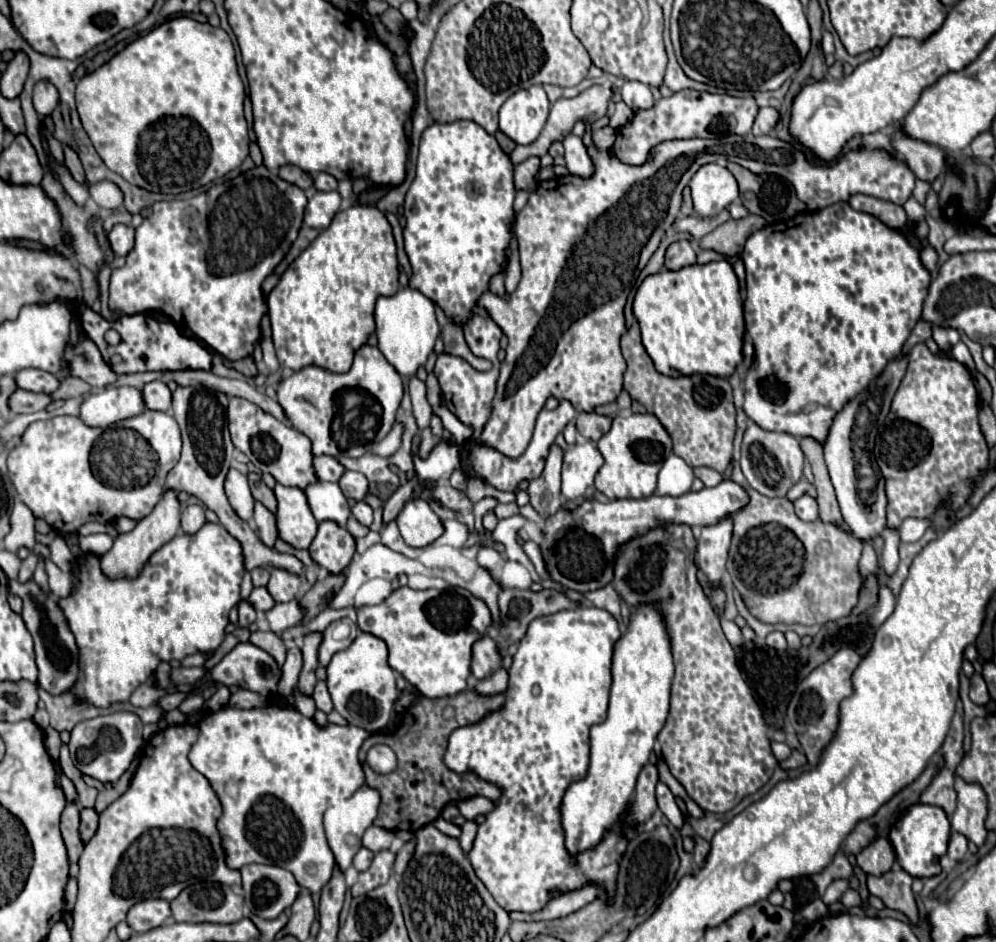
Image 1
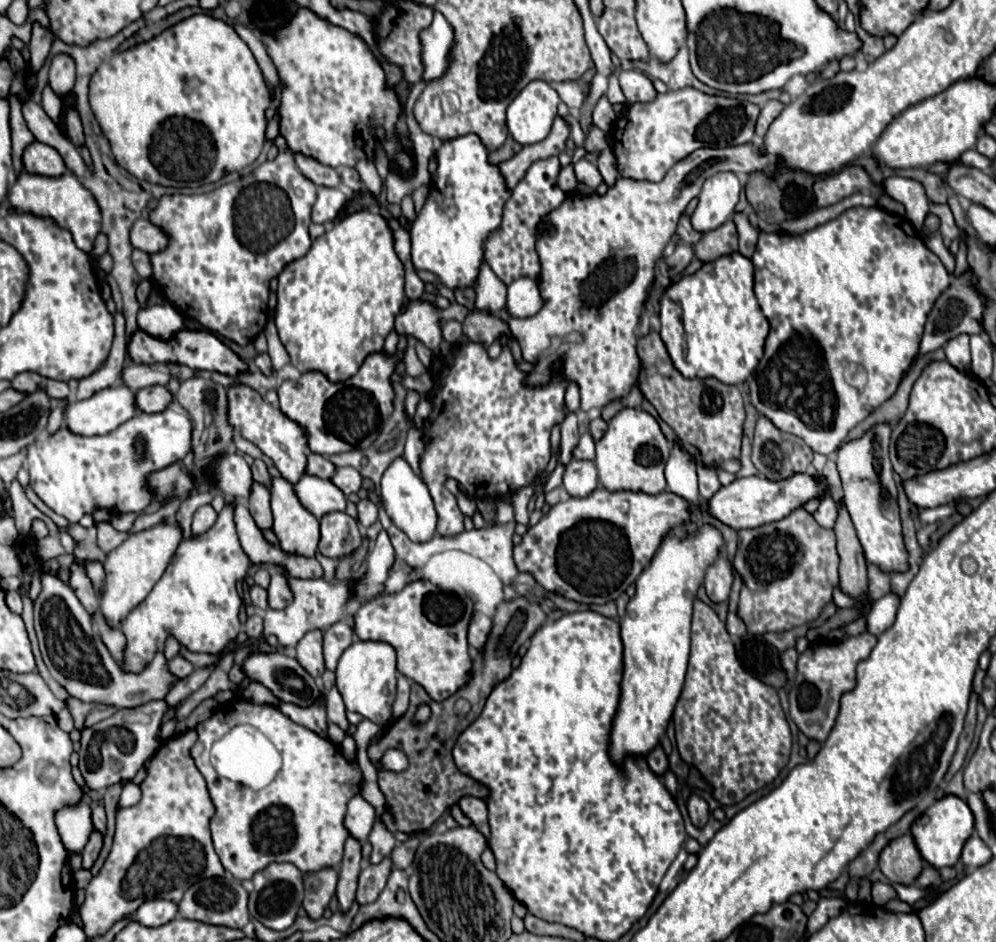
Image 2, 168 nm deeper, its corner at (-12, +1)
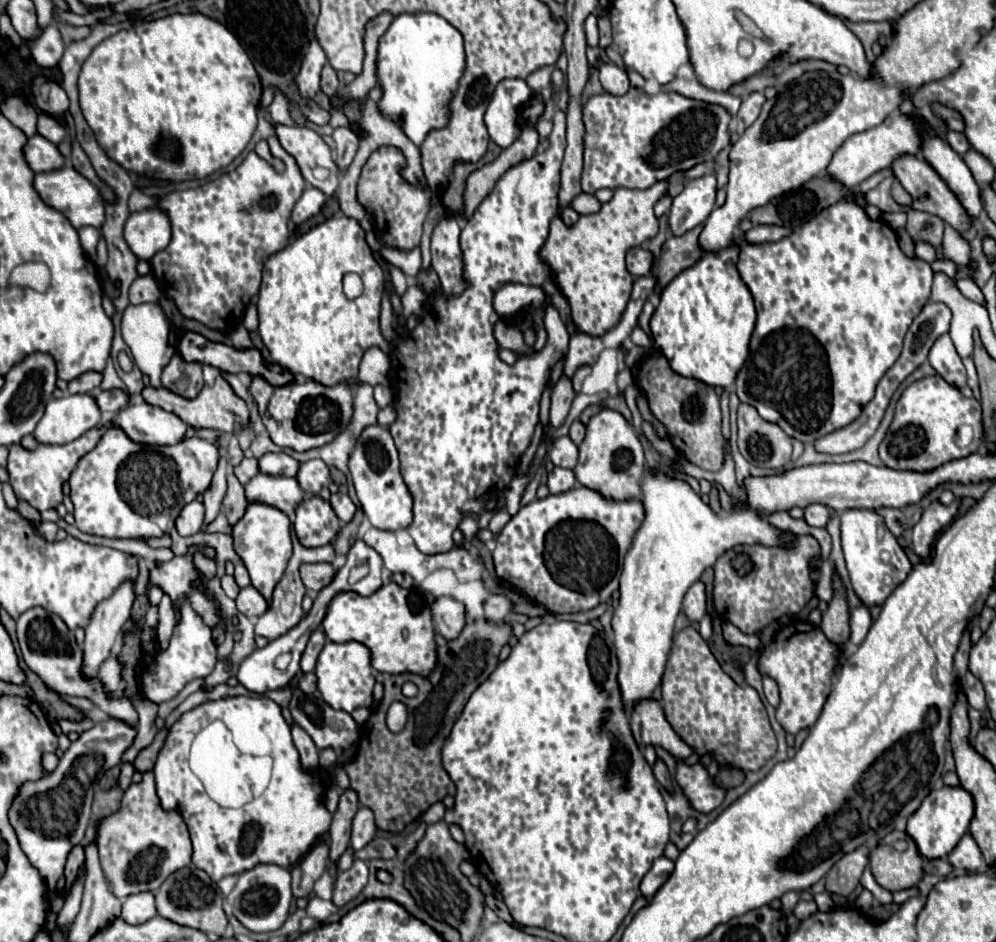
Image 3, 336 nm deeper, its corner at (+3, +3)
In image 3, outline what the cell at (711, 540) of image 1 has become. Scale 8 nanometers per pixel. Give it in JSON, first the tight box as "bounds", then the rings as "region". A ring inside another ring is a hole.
{"bounds":[682,580,706,622],"region":[[[698,580],[690,586],[690,590],[684,596],[682,610],[686,612],[686,616],[692,622],[698,622],[704,616],[704,612],[706,612],[706,586],[704,586],[704,582]]]}

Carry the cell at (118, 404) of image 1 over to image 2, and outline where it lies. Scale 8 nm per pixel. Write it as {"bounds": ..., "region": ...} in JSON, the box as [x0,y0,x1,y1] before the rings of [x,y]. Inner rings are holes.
{"bounds":[65,386,137,436],"region":[[[115,386],[115,388],[105,388],[87,400],[71,400],[65,408],[65,426],[67,426],[67,430],[71,430],[73,434],[79,434],[79,436],[109,434],[117,426],[121,426],[123,422],[133,418],[133,414],[137,412],[135,404],[131,404],[131,396],[135,396],[135,394],[127,386]]]}

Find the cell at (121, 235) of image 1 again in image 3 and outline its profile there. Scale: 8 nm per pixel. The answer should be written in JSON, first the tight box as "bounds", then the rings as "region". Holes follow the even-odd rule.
{"bounds":[124,208,170,260],"region":[[[148,208],[128,216],[124,224],[124,240],[140,260],[150,260],[170,242],[168,216],[158,208]]]}

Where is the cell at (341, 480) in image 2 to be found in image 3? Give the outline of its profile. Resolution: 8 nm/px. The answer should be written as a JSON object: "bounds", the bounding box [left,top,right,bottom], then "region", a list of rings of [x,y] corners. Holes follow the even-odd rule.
{"bounds":[296,460,332,496],"region":[[[308,460],[308,462],[300,464],[300,472],[296,478],[298,478],[300,486],[312,496],[318,496],[320,490],[332,482],[330,468],[320,460]]]}

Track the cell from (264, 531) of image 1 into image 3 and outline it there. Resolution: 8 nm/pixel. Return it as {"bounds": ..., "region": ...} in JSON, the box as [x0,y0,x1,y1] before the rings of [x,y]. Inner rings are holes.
{"bounds":[222,472,248,526],"region":[[[232,472],[228,474],[228,492],[224,496],[222,506],[224,506],[226,518],[232,526],[244,516],[244,510],[248,508],[248,498],[244,494],[244,486],[240,484],[240,480]]]}

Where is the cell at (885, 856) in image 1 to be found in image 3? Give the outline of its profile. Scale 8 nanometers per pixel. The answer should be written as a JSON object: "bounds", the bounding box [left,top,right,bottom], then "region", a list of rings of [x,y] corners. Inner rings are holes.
{"bounds":[870,830,922,892],"region":[[[894,830],[888,836],[884,836],[878,842],[878,846],[870,852],[870,870],[882,888],[896,892],[896,890],[910,888],[920,882],[922,858],[912,838],[908,838],[900,830]],[[896,840],[906,840],[908,848],[904,852],[896,850],[892,846]]]}

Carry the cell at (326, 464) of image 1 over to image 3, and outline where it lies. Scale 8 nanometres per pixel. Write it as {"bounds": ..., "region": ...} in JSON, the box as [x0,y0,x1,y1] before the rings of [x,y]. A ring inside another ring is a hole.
{"bounds":[260,452,300,476],"region":[[[284,452],[280,454],[264,454],[260,460],[260,470],[272,476],[296,476],[300,470],[300,462]]]}

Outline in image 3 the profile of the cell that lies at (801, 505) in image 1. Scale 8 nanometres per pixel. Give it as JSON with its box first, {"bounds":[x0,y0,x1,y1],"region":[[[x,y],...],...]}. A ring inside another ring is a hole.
{"bounds":[804,504,828,528],"region":[[[812,504],[812,506],[806,506],[804,508],[804,520],[808,522],[808,526],[818,526],[818,528],[824,528],[826,522],[828,522],[828,508],[826,506],[820,506],[820,504]]]}

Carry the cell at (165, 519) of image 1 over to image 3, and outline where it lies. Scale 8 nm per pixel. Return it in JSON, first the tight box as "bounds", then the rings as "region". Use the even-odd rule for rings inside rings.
{"bounds":[84,582,136,676],"region":[[[122,582],[112,598],[96,604],[92,618],[86,626],[84,638],[84,674],[96,676],[98,666],[112,652],[116,638],[120,636],[122,624],[130,618],[132,604],[136,600],[134,582]]]}

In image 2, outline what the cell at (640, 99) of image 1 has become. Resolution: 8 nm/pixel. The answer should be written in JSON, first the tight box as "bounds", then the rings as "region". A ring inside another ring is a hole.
{"bounds":[619,70,657,104],"region":[[[621,70],[619,72],[619,84],[625,94],[625,100],[629,104],[633,102],[647,102],[657,96],[651,78],[647,78],[639,70]]]}

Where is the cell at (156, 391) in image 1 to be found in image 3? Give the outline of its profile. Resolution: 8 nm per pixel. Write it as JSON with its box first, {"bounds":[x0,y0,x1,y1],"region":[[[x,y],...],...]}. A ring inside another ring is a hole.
{"bounds":[96,390,130,420],"region":[[[108,390],[108,392],[100,392],[100,394],[96,396],[96,402],[98,402],[100,410],[102,410],[104,420],[108,420],[108,418],[110,418],[112,414],[116,414],[120,408],[128,406],[130,398],[128,398],[128,394],[126,394],[124,390]]]}

